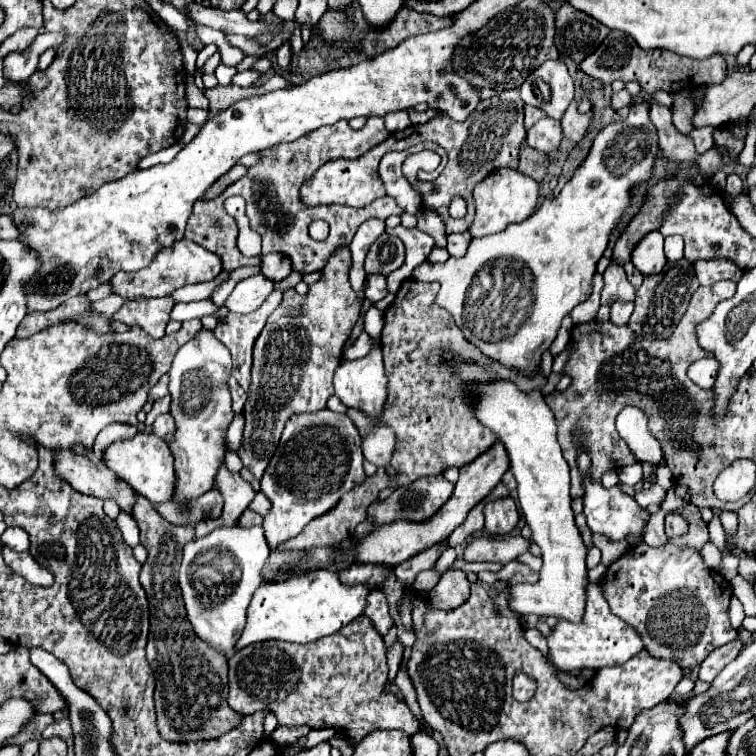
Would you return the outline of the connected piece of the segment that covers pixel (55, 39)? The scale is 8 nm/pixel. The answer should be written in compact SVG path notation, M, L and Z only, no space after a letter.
M38 34L34 42L24 52L10 52L4 58L4 78L10 82L24 82L38 68L38 58L46 48L58 48L62 44L62 34Z

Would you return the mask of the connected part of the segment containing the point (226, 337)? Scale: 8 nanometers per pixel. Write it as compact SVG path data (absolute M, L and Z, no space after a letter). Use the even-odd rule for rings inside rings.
M276 290L274 302L266 302L262 306L262 318L242 318L242 314L230 314L222 318L216 326L216 338L232 352L234 370L228 380L228 388L232 394L234 412L242 412L246 402L246 392L250 386L250 366L252 366L252 344L256 336L262 332L268 316L280 304L282 292Z

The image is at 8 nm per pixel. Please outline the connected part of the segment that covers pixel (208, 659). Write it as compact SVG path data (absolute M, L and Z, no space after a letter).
M136 494L132 514L140 526L140 544L150 552L140 572L140 584L146 590L150 602L150 636L146 658L156 676L154 702L160 736L170 742L200 742L218 738L220 734L240 726L244 716L236 714L236 710L228 706L226 656L196 638L186 618L176 574L180 568L182 548L194 540L194 528L166 522L160 518L152 502L140 494Z

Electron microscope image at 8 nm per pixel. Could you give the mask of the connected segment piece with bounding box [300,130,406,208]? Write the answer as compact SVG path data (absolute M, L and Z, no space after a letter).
M406 130L390 134L388 140L382 144L370 148L366 154L362 154L356 160L332 160L326 162L312 178L308 178L300 190L302 202L308 206L318 206L318 204L348 204L352 208L362 208L374 202L376 198L384 196L384 186L378 176L378 164L382 156L390 150L406 150Z

